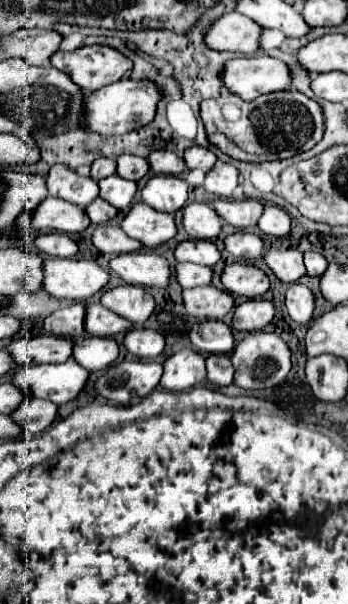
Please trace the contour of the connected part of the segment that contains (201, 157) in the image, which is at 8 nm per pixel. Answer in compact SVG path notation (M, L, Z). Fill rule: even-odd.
M192 146L184 152L186 156L186 168L200 168L204 172L208 172L214 164L216 164L216 154L208 148L202 148L202 146Z

